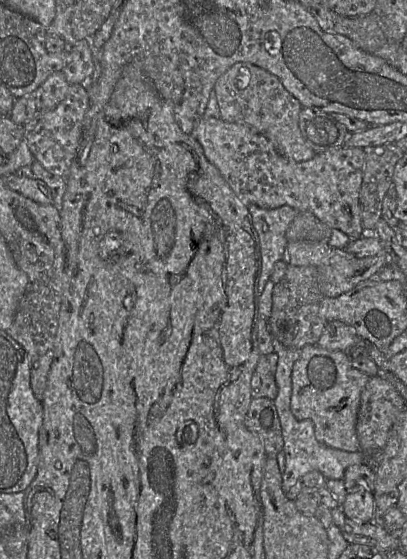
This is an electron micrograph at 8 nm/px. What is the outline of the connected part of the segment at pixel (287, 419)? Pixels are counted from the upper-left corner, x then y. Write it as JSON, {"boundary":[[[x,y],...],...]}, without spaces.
{"boundary":[[[273,338],[274,352],[278,355],[275,381],[278,387],[277,397],[273,400],[277,409],[282,428],[284,440],[283,451],[285,454],[285,471],[282,474],[282,489],[286,494],[291,487],[297,483],[304,475],[312,471],[319,471],[324,477],[329,479],[343,480],[345,470],[355,464],[365,464],[367,456],[362,451],[346,452],[328,447],[320,443],[315,437],[314,423],[310,419],[297,420],[291,411],[292,397],[292,370],[295,362],[300,357],[298,349],[287,348],[277,339]]]}

